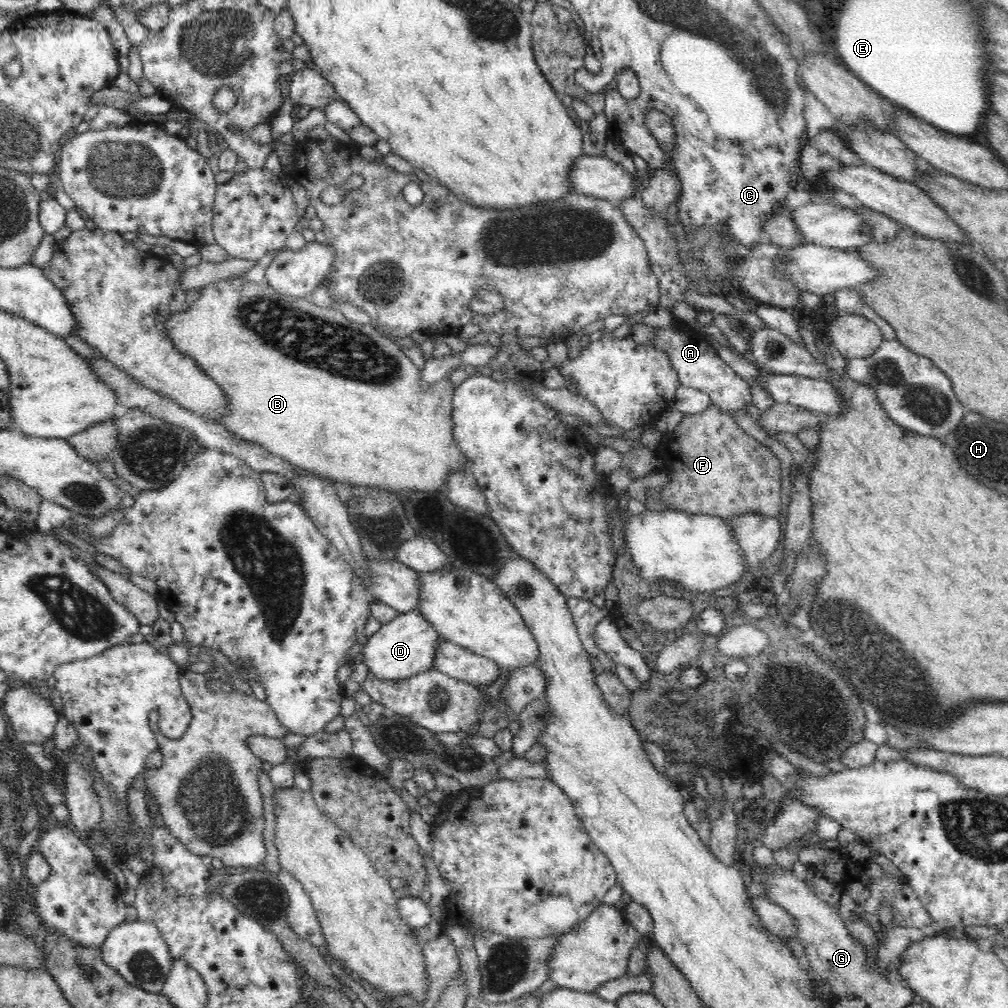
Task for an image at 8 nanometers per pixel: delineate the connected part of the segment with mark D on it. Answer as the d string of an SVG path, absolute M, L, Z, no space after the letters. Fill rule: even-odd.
M418 610L399 613L387 624L382 625L361 648L362 663L374 677L388 680L403 680L433 668L435 646L442 639L429 620Z

